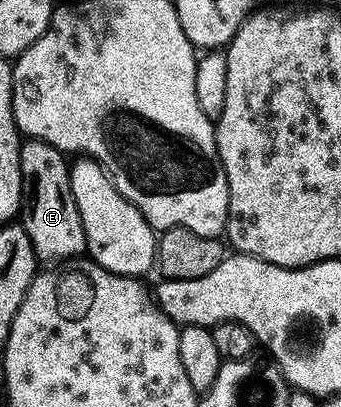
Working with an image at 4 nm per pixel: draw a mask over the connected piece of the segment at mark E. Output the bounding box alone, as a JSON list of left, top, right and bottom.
[19,139,85,262]

